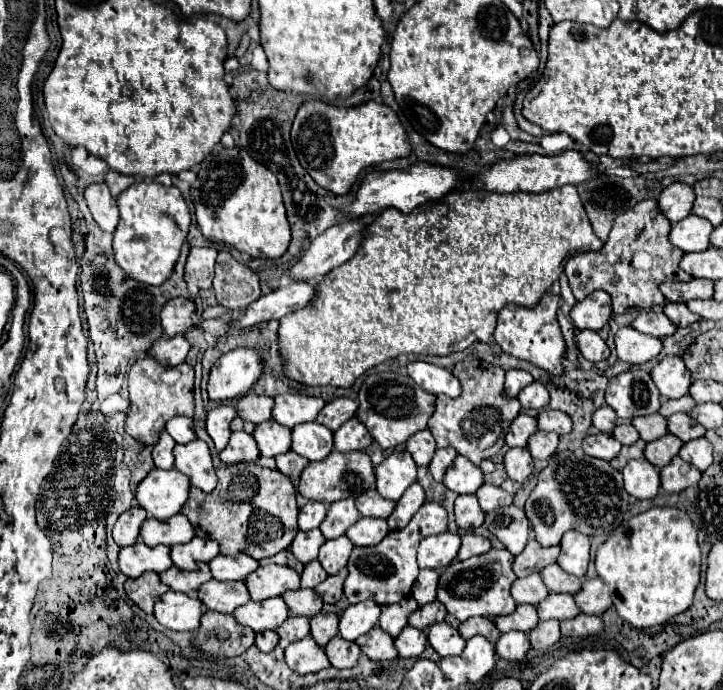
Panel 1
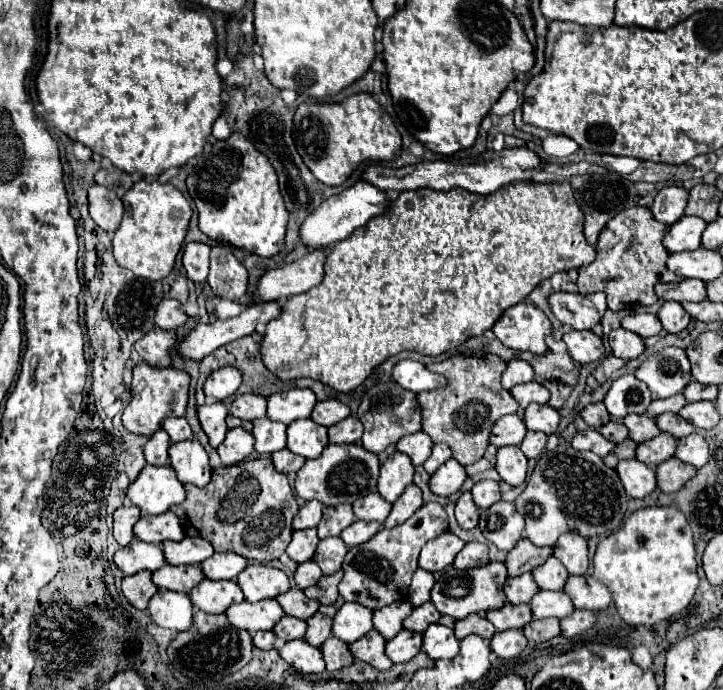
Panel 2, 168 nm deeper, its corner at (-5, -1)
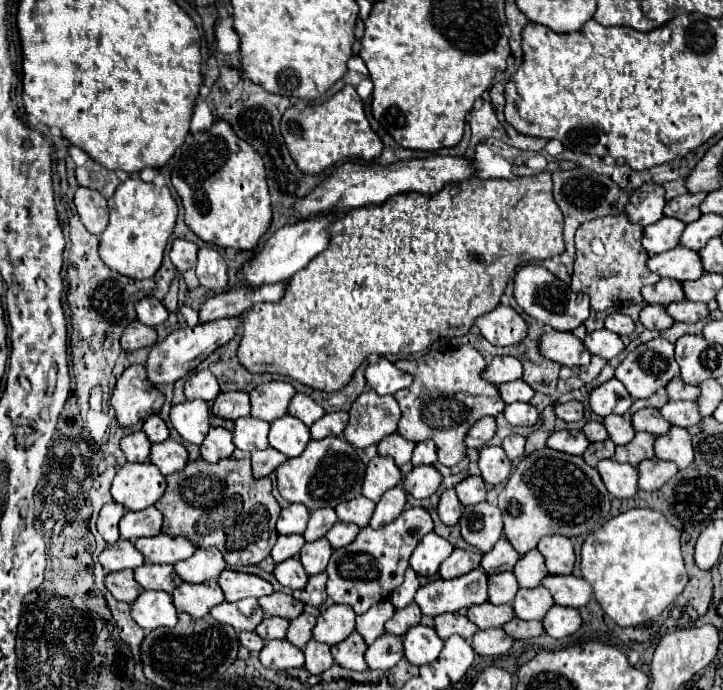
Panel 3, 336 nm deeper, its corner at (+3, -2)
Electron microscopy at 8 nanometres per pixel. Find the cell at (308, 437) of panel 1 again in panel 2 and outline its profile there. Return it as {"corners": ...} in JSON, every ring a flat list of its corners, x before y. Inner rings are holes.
{"corners":[[294,420,288,426,288,450,304,458,318,458,328,446,328,428,318,426,314,420]]}

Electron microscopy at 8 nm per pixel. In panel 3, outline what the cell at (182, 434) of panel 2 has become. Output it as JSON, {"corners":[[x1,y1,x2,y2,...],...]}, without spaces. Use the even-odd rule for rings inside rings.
{"corners":[[152,415,144,421,142,425,142,431,146,433,146,437,150,439,150,443,160,443,164,439,168,439,168,429,166,429,166,423,158,417,158,415]]}

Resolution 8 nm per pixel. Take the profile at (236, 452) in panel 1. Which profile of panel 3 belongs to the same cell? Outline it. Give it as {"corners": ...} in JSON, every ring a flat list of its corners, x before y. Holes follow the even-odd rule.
{"corners":[[212,427,200,445,200,457,208,463,218,463,220,459,230,457,234,449,232,433,224,427]]}

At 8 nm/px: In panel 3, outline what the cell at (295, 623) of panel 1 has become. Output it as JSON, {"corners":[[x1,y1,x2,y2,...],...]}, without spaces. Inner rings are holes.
{"corners":[[264,617,262,623,254,629,262,639,270,641,270,639,284,639,286,637,286,629,288,629,288,621,282,617]]}

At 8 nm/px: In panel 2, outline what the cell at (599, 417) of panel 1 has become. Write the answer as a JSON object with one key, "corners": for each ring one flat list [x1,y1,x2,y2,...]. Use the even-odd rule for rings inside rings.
{"corners":[[596,402,596,404,590,404,586,406,580,416,584,418,584,422,590,426,590,428,600,428,602,424,606,424,610,420,610,412,606,410,606,406,602,402]]}

